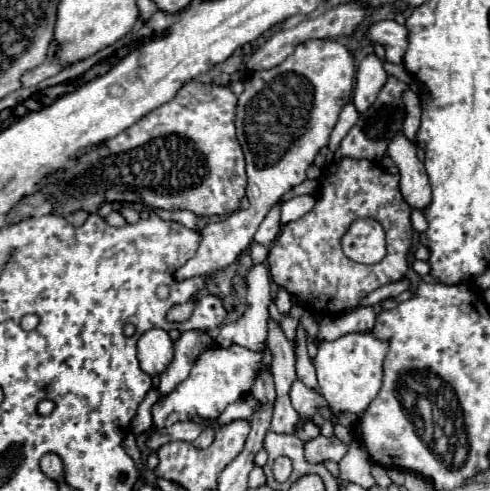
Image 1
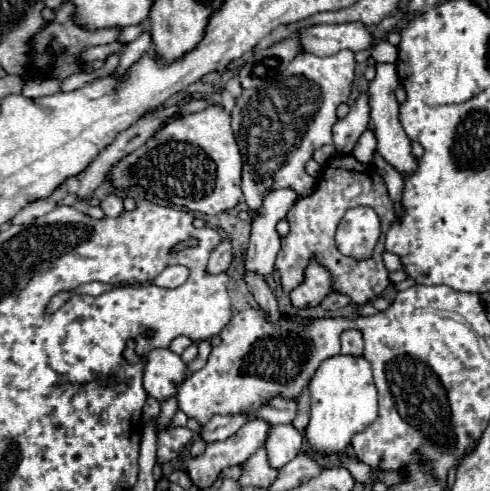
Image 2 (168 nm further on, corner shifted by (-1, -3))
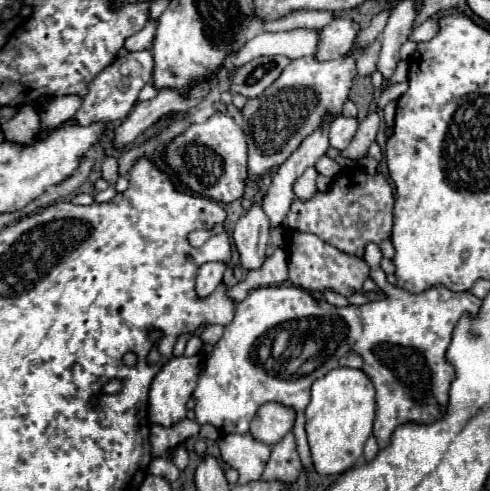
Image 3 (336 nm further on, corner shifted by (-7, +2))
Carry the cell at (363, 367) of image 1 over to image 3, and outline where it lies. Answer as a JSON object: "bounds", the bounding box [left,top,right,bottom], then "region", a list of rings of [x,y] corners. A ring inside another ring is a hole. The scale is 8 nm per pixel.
{"bounds":[304,367,376,475],"region":[[[338,367],[314,381],[310,397],[312,399],[304,411],[304,417],[314,469],[320,475],[344,473],[362,457],[364,443],[372,433],[372,423],[376,417],[372,381],[360,369]]]}

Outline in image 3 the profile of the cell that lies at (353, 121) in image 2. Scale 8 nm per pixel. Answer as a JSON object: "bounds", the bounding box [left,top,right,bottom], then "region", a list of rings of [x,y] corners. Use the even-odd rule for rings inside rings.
{"bounds":[330,115,358,151],"region":[[[342,115],[336,117],[330,127],[330,145],[338,151],[346,149],[348,143],[352,141],[352,137],[356,135],[356,129],[358,129],[358,119],[342,117]]]}

